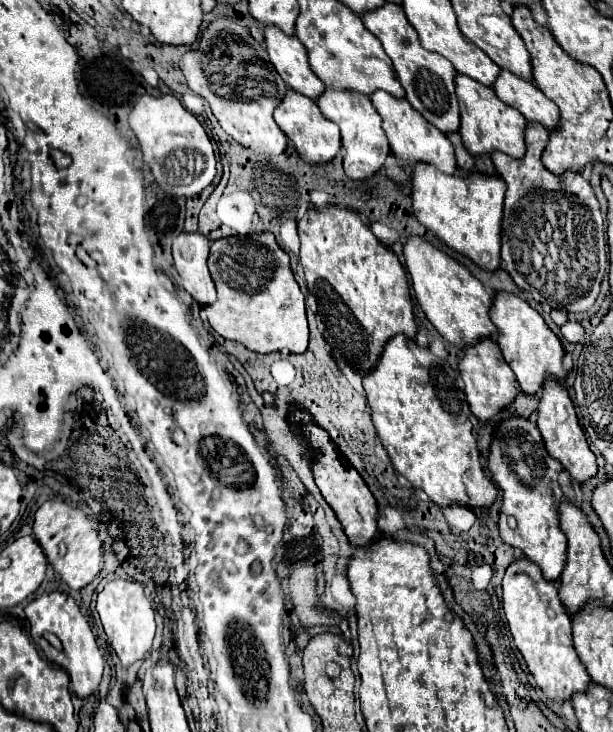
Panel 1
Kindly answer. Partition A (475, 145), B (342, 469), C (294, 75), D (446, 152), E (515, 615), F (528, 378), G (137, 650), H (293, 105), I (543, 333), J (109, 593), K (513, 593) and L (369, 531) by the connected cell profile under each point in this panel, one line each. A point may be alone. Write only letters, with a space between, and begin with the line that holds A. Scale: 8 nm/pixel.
A
B L
C
D
E K
F I
G J
H

